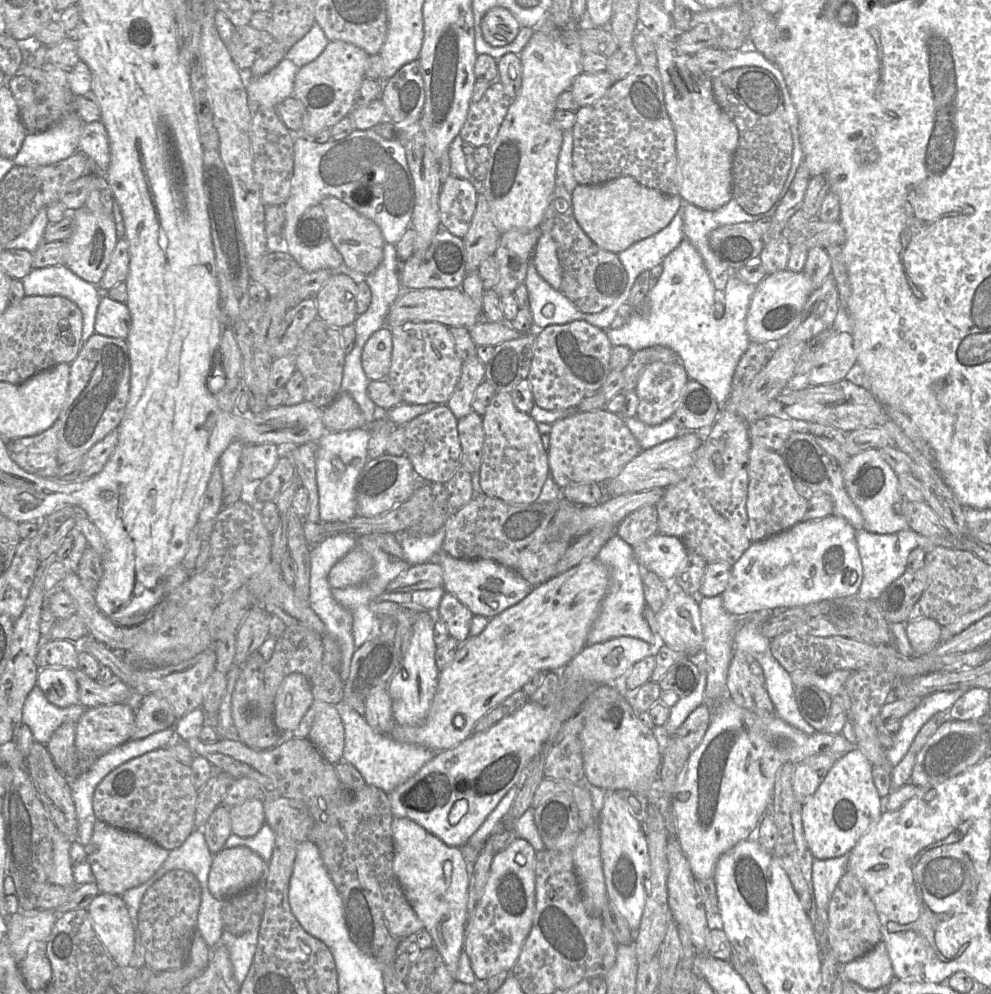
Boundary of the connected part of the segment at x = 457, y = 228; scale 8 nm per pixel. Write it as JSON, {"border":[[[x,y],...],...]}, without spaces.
{"border":[[[449,175],[439,193],[441,227],[454,236],[464,238],[475,213],[478,193],[466,179]]]}

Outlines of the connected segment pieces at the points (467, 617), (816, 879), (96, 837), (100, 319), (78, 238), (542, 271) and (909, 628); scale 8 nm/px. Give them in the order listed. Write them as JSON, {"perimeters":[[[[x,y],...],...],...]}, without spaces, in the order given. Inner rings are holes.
{"perimeters":[[[[446,592],[439,604],[436,618],[447,626],[450,637],[463,644],[470,638],[470,625],[474,614],[457,597]]],[[[849,855],[825,860],[813,859],[812,882],[817,908],[826,908],[843,874],[848,870]]],[[[96,819],[91,842],[87,848],[87,860],[90,862],[100,893],[119,896],[127,890],[145,883],[158,870],[169,854],[167,849],[142,835],[116,828],[98,819]]],[[[101,293],[94,322],[95,333],[107,337],[126,339],[130,324],[131,318],[126,304],[114,301],[107,294]]],[[[85,206],[71,212],[74,218],[74,230],[67,239],[67,257],[65,265],[79,278],[98,285],[107,268],[118,237],[112,214],[93,213]]],[[[541,233],[532,254],[532,261],[539,275],[554,289],[561,291],[562,268],[557,245],[548,233]]],[[[931,618],[906,623],[906,635],[916,656],[928,654],[941,642],[942,626]]]]}

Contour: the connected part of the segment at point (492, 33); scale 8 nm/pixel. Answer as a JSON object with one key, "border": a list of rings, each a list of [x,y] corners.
{"border":[[[493,7],[481,21],[485,41],[494,47],[511,43],[518,35],[521,26],[512,13],[504,7]]]}

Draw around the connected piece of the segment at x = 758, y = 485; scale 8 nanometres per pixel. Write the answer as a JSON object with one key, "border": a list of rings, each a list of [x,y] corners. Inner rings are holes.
{"border":[[[751,444],[748,477],[746,510],[751,543],[786,531],[803,520],[808,499],[795,490],[794,480],[778,452]]]}

